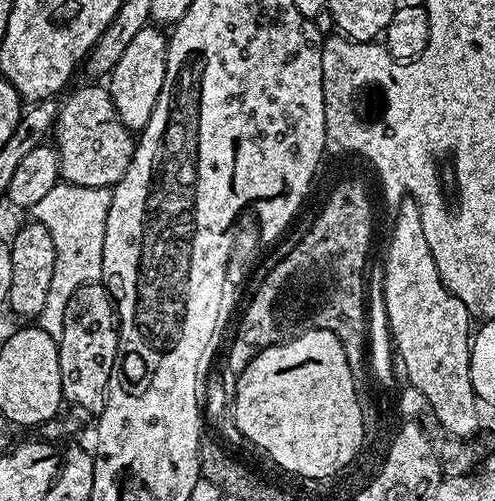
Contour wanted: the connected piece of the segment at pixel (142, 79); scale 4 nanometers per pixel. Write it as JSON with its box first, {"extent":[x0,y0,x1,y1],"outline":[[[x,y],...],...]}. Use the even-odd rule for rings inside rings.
{"extent":[107,26,169,134],"outline":[[[146,26],[131,38],[127,50],[123,50],[119,62],[107,73],[107,87],[111,94],[111,102],[129,131],[140,134],[151,122],[151,114],[155,110],[155,102],[159,102],[159,90],[163,90],[163,78],[167,74],[167,50],[169,42],[166,33],[160,27]]]}

